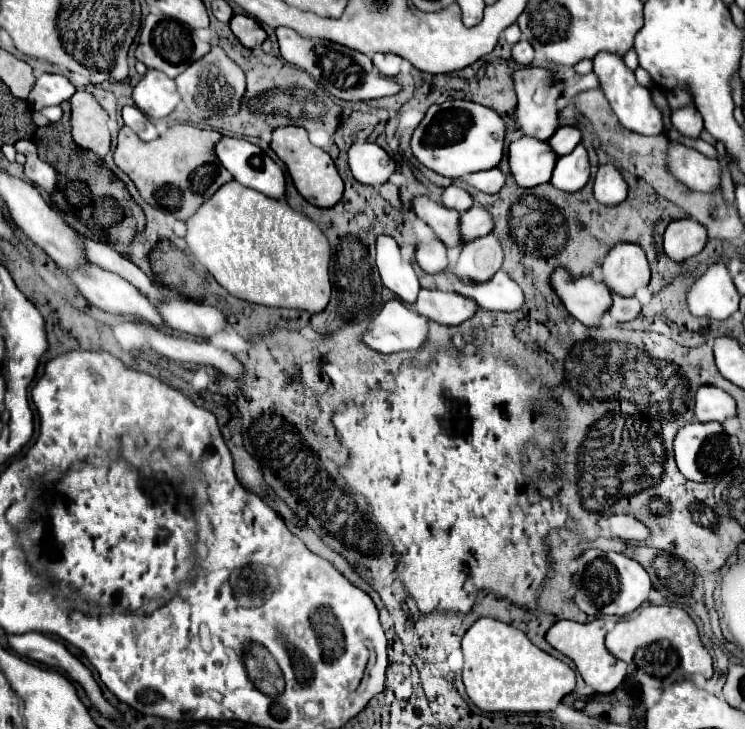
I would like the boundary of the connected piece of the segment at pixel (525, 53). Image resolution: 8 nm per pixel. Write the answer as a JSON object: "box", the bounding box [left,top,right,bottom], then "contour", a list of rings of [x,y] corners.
{"box":[512,39,534,65],"contour":[[[520,39],[516,45],[512,45],[512,57],[520,65],[530,65],[534,59],[534,47],[526,39]]]}

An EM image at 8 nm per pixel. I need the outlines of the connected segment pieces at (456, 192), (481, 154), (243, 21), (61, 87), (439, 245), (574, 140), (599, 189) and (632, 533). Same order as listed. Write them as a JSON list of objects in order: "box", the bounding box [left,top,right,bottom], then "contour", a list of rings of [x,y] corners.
[{"box":[442,185,474,213],"contour":[[[450,185],[450,187],[444,189],[442,205],[452,207],[452,209],[464,213],[464,211],[468,211],[472,207],[472,203],[474,203],[474,197],[466,189],[462,189],[458,185]]]},{"box":[410,101,506,179],"contour":[[[446,101],[428,109],[412,135],[410,147],[414,157],[428,169],[444,177],[460,179],[470,173],[498,167],[504,155],[504,135],[506,121],[494,109],[472,101]]]},{"box":[230,15,266,47],"contour":[[[234,15],[230,21],[230,29],[244,47],[256,47],[266,41],[266,31],[260,27],[256,19],[248,15]]]},{"box":[28,73,74,111],"contour":[[[44,73],[42,77],[36,79],[32,91],[30,91],[30,97],[28,97],[28,103],[40,111],[44,107],[50,107],[50,105],[60,105],[62,101],[68,101],[72,95],[74,95],[74,85],[64,77],[64,75],[50,75],[50,73]]]},{"box":[416,241,448,273],"contour":[[[442,241],[436,243],[418,243],[416,245],[416,263],[426,273],[442,273],[448,269],[448,247]]]},{"box":[548,125,582,155],"contour":[[[564,125],[548,141],[558,155],[568,155],[582,141],[582,131],[578,127]]]},{"box":[594,163,628,205],"contour":[[[606,163],[598,169],[596,183],[594,183],[594,197],[602,205],[616,205],[622,203],[622,199],[628,193],[628,183],[624,181],[622,173],[616,165]]]},{"box":[600,515,650,541],"contour":[[[610,515],[600,519],[600,527],[610,529],[612,537],[620,537],[626,541],[644,541],[650,533],[644,523],[634,519],[632,515]]]}]

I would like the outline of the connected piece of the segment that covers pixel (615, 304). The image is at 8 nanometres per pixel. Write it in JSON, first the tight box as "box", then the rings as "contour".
{"box":[610,293,642,323],"contour":[[[612,293],[612,307],[610,307],[610,315],[618,321],[618,323],[624,323],[624,321],[632,321],[638,317],[642,305],[638,299],[632,299],[632,297],[622,297],[622,295],[616,295]]]}

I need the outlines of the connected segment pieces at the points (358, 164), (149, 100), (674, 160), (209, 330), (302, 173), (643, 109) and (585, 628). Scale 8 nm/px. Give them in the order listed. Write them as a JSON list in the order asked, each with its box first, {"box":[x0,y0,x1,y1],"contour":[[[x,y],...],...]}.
[{"box":[348,141,396,185],"contour":[[[370,141],[354,143],[348,151],[348,161],[352,175],[366,185],[382,185],[396,171],[396,161],[378,143]]]},{"box":[132,69,182,119],"contour":[[[148,69],[148,73],[138,81],[132,99],[136,107],[152,119],[168,117],[182,101],[174,79],[154,69]]]},{"box":[668,143,720,191],"contour":[[[670,143],[668,169],[676,175],[678,181],[696,191],[714,191],[714,187],[720,185],[718,161],[708,159],[684,145]]]},{"box":[156,299,228,339],"contour":[[[168,299],[166,303],[156,303],[156,307],[166,319],[168,327],[200,339],[210,339],[214,333],[222,331],[228,323],[222,311],[206,303]]]},{"box":[270,127,344,207],"contour":[[[282,127],[282,129],[274,129],[272,133],[272,143],[270,147],[276,151],[276,155],[286,163],[288,173],[296,185],[296,189],[300,191],[300,195],[310,201],[316,207],[332,207],[342,199],[344,193],[344,181],[340,177],[340,173],[336,171],[336,165],[332,161],[332,157],[322,151],[320,147],[312,145],[308,141],[308,133],[304,127]]]},{"box":[592,53,664,135],"contour":[[[600,53],[592,61],[594,61],[594,73],[600,77],[602,91],[608,97],[608,101],[612,105],[612,111],[616,113],[620,123],[626,129],[630,129],[634,133],[642,133],[642,135],[658,135],[658,133],[662,133],[664,131],[662,113],[652,103],[650,89],[638,85],[638,81],[634,79],[634,71],[630,71],[626,67],[624,57],[622,55],[612,55],[612,53]]]},{"box":[546,617,626,693],"contour":[[[600,617],[594,619],[592,623],[558,621],[546,633],[546,641],[576,663],[578,673],[582,675],[586,685],[594,689],[594,693],[612,693],[626,677],[626,663],[616,659],[604,647],[604,637],[606,637],[606,627],[604,627],[604,619],[600,619]]]}]

